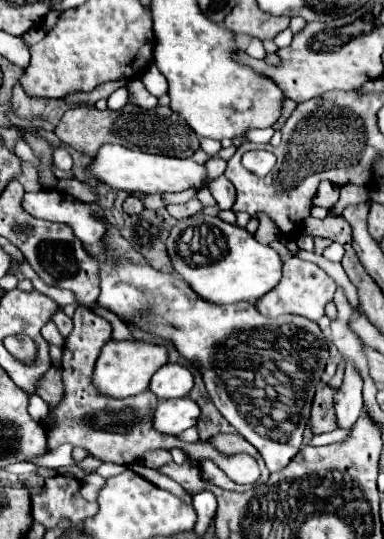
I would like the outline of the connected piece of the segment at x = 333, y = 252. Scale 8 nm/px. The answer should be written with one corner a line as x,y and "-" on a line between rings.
333,242
329,247
325,247
325,251
323,251
323,257
325,259
329,259
329,261
340,262
345,250
342,245
339,243

